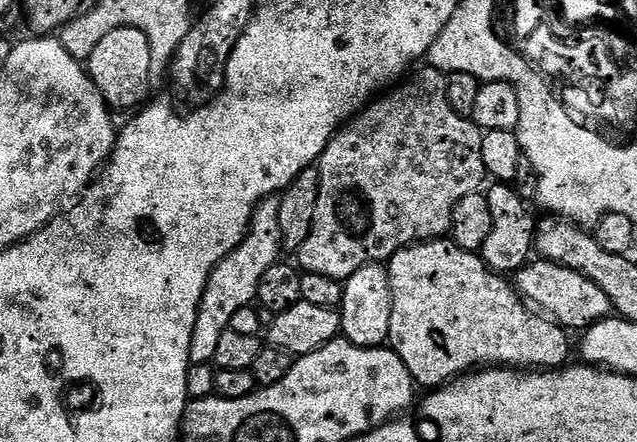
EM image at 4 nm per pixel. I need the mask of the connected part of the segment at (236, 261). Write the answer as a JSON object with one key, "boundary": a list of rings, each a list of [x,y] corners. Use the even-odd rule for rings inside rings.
{"boundary":[[[269,200],[261,202],[248,227],[248,234],[226,260],[222,260],[214,268],[210,280],[206,284],[206,292],[200,301],[198,316],[194,324],[194,336],[190,340],[190,356],[192,365],[209,364],[214,351],[220,343],[222,332],[229,328],[230,320],[234,320],[234,312],[243,306],[251,306],[256,302],[258,284],[262,284],[262,276],[275,262],[282,258],[282,228],[280,227],[280,202]]]}

